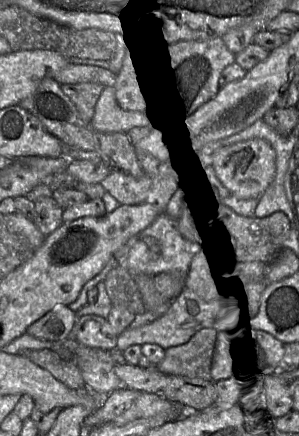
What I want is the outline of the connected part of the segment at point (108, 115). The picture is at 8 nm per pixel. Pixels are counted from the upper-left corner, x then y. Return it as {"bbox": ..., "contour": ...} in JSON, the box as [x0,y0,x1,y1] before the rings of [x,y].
{"bbox":[91,86,147,133],"contour":[[[115,86],[104,87],[91,121],[91,127],[104,133],[127,133],[134,127],[146,125],[147,119],[139,113],[123,110],[117,100]]]}

